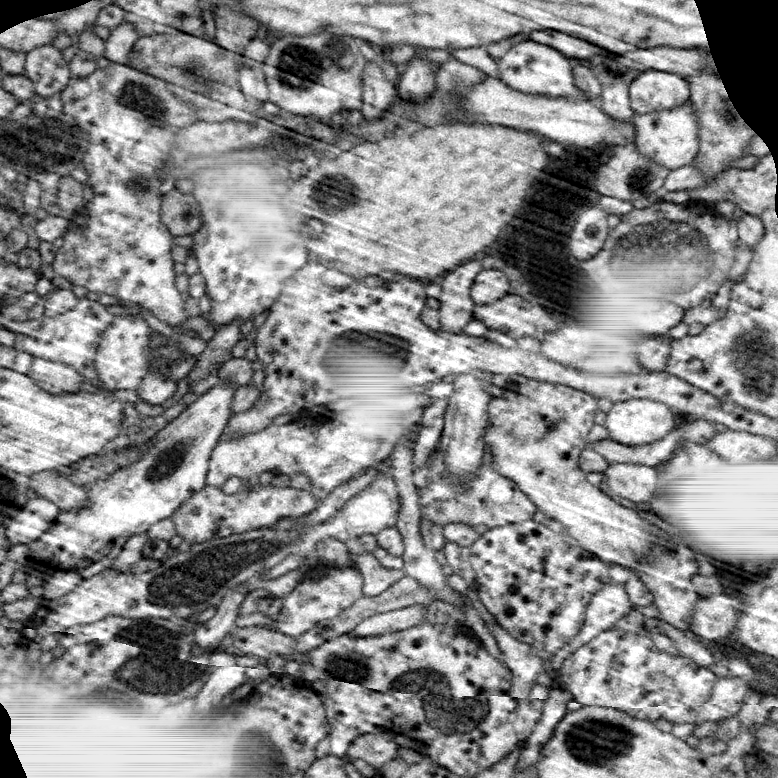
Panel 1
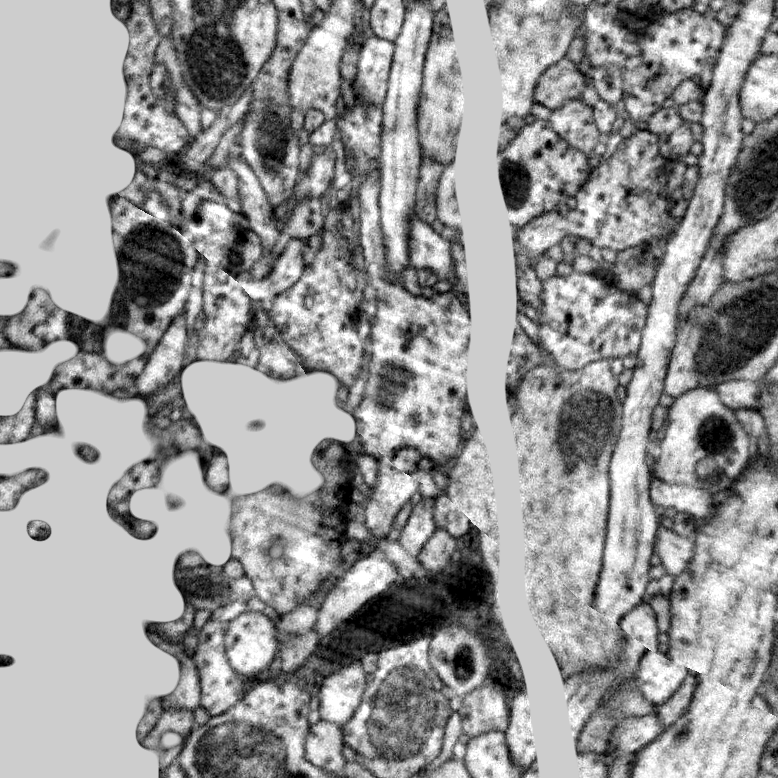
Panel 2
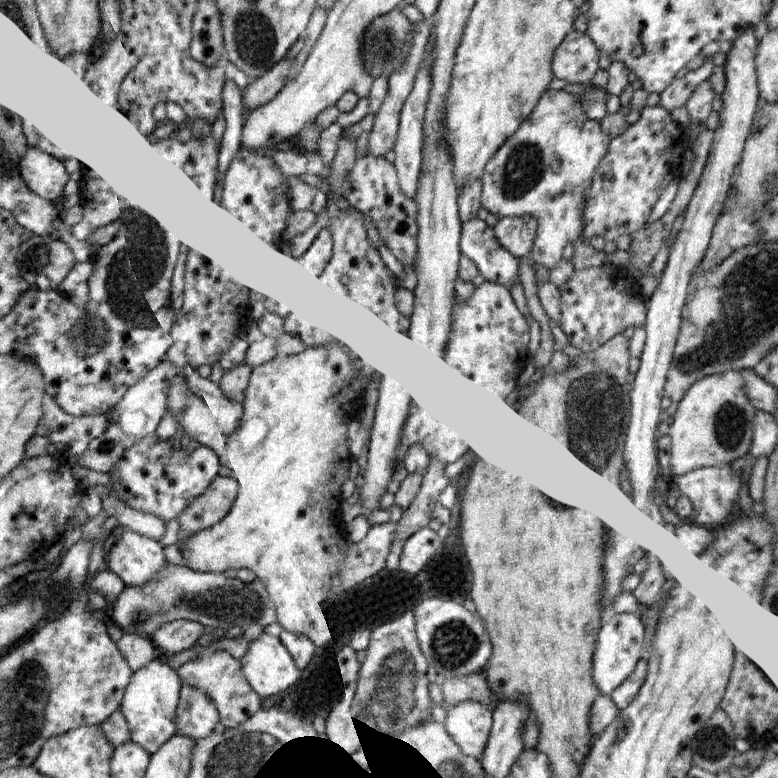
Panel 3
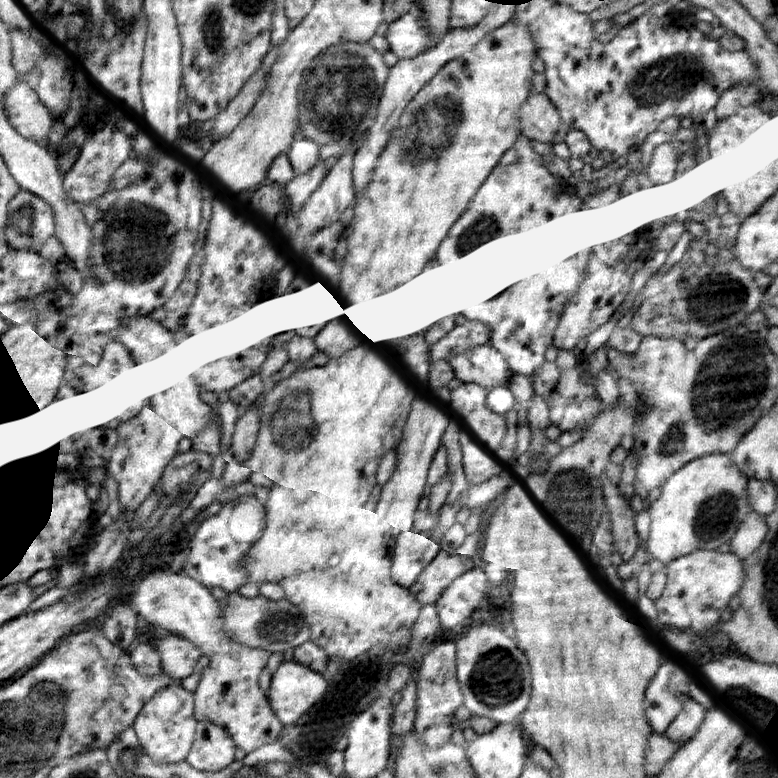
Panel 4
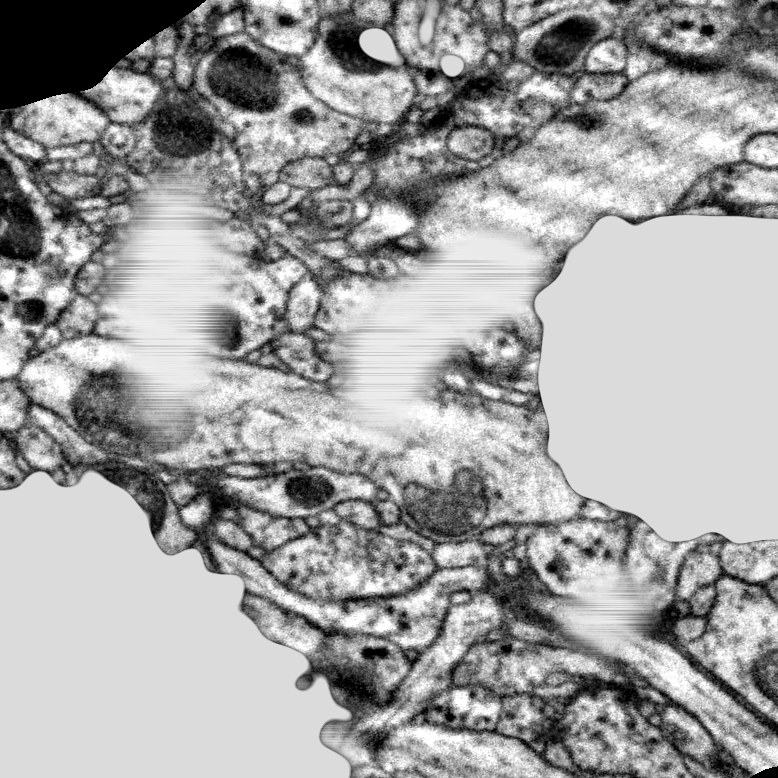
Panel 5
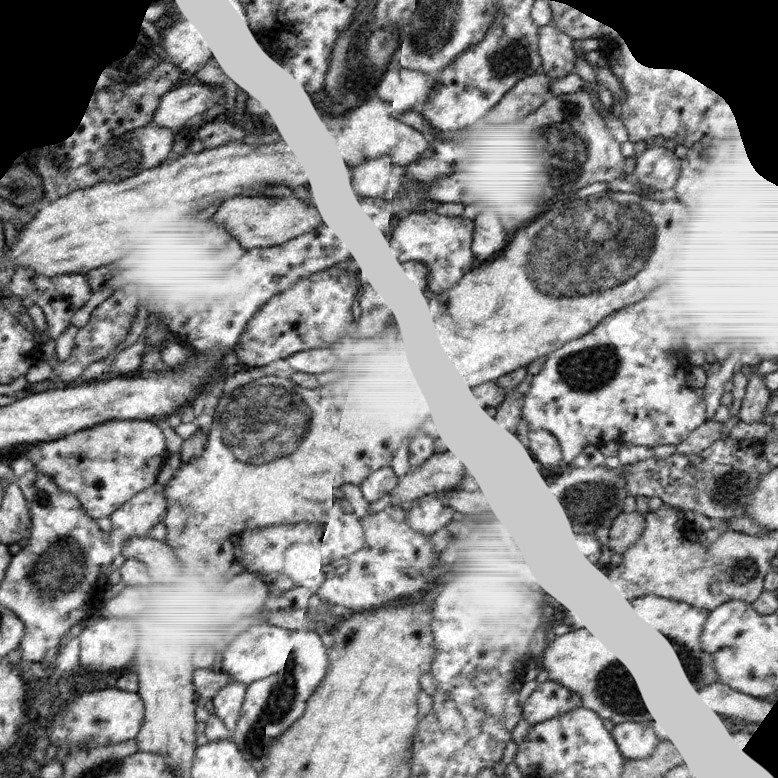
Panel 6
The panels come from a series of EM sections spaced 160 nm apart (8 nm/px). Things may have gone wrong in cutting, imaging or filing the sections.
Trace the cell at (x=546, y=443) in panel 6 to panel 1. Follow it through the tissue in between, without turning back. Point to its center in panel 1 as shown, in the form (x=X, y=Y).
(x=175, y=463)

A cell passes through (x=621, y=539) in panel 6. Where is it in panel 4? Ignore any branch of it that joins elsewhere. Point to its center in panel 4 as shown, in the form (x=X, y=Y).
(x=583, y=620)

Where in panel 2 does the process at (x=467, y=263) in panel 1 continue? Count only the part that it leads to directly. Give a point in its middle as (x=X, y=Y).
(x=450, y=516)

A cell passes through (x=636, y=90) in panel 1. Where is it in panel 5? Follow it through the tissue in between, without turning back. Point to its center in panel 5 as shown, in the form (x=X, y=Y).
(x=773, y=150)

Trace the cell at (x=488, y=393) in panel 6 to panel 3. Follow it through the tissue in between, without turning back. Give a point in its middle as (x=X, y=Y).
(x=518, y=235)

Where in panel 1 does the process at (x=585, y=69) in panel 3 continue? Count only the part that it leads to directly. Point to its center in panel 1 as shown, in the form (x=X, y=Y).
(x=53, y=376)

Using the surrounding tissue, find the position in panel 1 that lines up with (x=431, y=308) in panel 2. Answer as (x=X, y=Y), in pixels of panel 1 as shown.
(x=273, y=346)

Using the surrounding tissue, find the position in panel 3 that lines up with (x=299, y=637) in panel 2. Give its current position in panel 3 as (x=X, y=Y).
(x=301, y=654)

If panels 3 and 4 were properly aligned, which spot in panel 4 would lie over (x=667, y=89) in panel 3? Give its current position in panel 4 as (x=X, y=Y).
(x=616, y=162)

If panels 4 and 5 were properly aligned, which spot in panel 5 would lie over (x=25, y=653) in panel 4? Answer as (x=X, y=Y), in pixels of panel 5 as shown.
(x=739, y=714)

